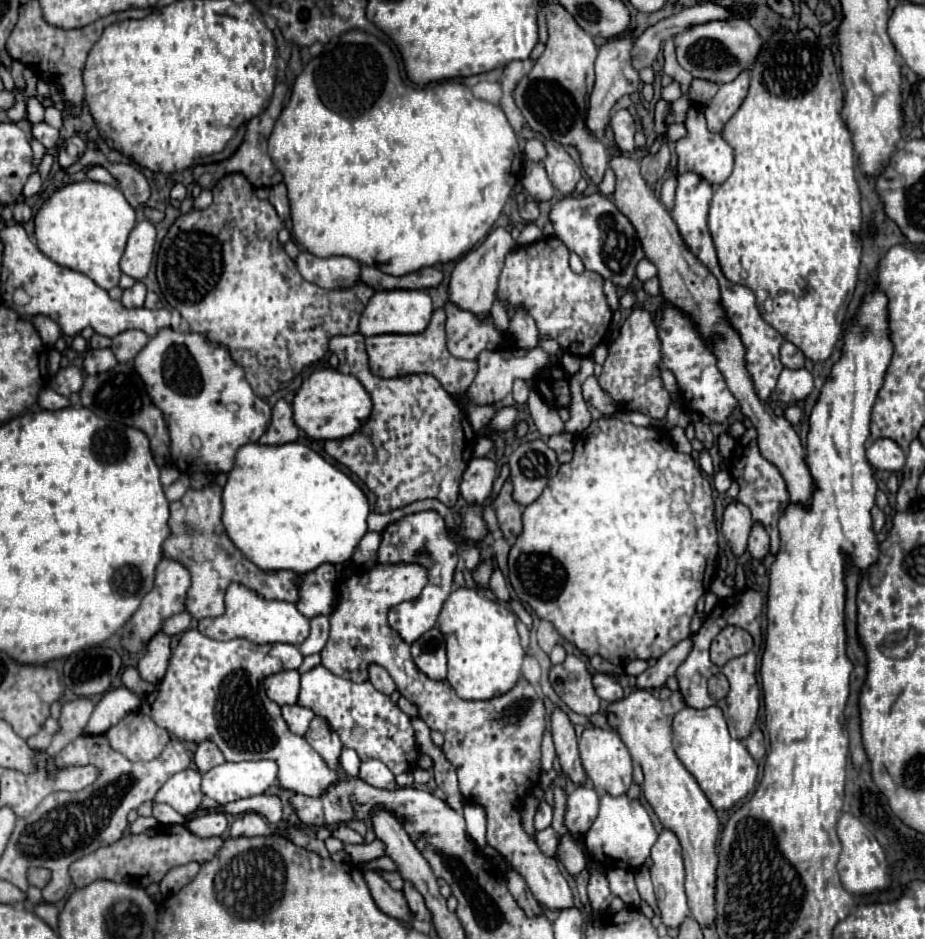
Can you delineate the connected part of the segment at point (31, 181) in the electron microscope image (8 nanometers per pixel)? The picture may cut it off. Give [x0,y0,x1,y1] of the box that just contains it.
[22,172,42,199]

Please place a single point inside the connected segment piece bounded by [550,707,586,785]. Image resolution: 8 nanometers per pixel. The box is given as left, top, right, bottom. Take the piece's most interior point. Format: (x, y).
(562, 730)

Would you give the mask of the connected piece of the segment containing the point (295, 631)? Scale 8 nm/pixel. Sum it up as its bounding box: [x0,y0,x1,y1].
[198,583,310,645]

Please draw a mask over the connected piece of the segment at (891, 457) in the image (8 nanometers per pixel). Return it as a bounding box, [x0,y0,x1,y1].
[866,439,906,471]

